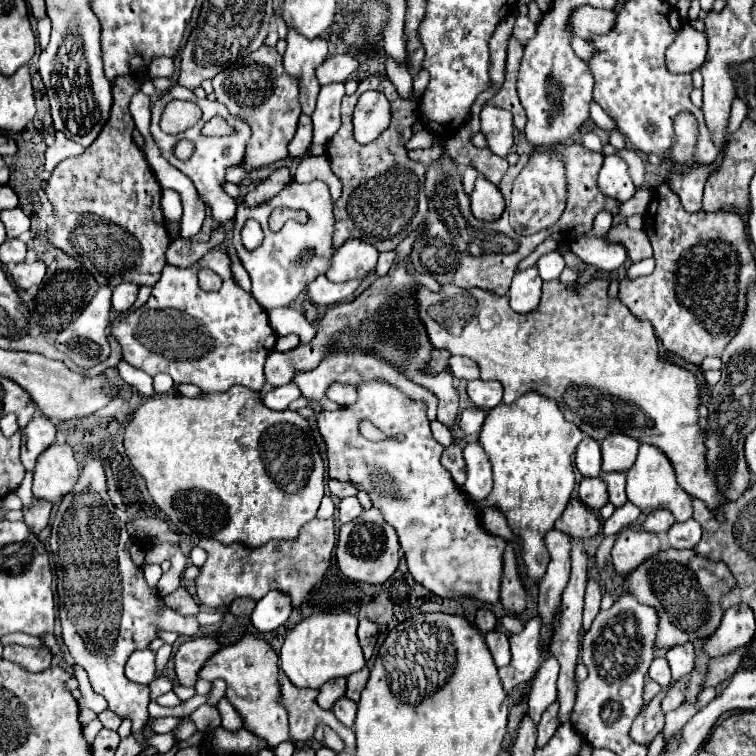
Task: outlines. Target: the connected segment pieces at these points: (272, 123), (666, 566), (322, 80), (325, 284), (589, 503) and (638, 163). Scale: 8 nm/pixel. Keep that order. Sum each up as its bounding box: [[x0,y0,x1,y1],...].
[[213,44,301,172],[623,548,733,648],[317,52,357,86],[307,274,363,306],[579,476,609,510],[625,148,645,188]]

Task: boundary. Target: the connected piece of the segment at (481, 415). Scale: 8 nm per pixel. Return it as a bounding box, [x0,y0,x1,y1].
[459,408,485,436]

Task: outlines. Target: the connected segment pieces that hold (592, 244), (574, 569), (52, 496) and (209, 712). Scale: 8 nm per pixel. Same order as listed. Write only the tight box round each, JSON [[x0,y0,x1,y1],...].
[[571,211,627,272],[549,536,587,722],[33,442,79,502],[191,704,221,732]]

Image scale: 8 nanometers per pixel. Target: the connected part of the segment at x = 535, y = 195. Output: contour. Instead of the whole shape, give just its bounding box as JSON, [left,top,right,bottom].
[509,152,565,234]

